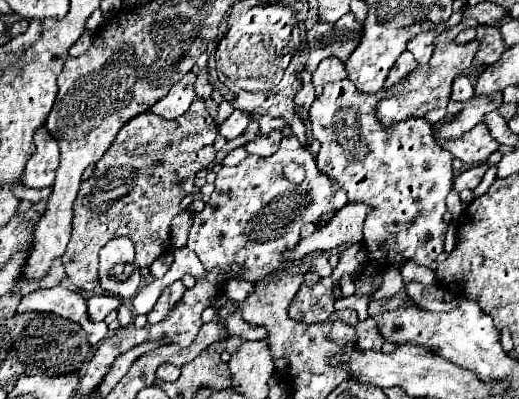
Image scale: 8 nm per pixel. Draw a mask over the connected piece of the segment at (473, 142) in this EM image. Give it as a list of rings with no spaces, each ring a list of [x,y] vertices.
[[[485,123],[475,125],[471,131],[467,131],[463,137],[459,139],[449,139],[449,141],[439,141],[441,147],[445,147],[449,143],[449,151],[453,153],[453,157],[461,159],[467,165],[477,165],[487,161],[487,157],[499,149],[499,143],[491,137],[489,129],[485,127]]]

